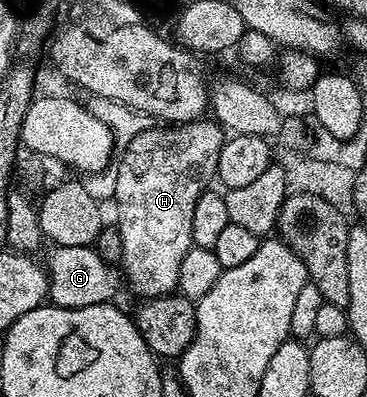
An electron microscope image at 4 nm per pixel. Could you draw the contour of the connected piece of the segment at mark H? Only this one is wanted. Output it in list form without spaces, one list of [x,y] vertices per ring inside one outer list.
[[[208,117],[192,120],[179,125],[160,125],[143,131],[123,148],[124,156],[115,164],[116,173],[116,220],[114,226],[121,235],[122,275],[132,286],[132,291],[141,300],[156,299],[160,295],[170,295],[177,290],[178,269],[182,257],[191,249],[192,234],[190,224],[194,218],[194,204],[210,184],[216,179],[218,153],[222,149],[226,132],[219,123]]]

